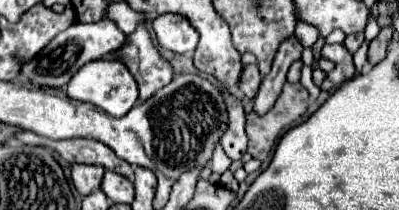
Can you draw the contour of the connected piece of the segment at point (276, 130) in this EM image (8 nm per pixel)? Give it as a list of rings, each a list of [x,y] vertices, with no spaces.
[[[286,83],[276,105],[264,117],[258,117],[256,113],[246,117],[248,153],[254,159],[264,161],[276,139],[306,113],[306,107],[308,91],[300,83]]]

